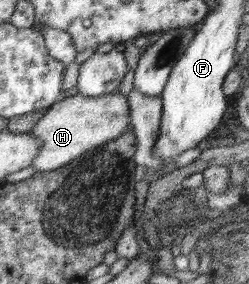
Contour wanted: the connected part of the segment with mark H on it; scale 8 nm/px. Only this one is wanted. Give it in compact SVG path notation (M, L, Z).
M118 91L99 97L87 97L79 93L66 97L48 107L30 131L31 135L41 141L31 167L37 169L37 172L53 172L63 165L68 165L83 153L117 139L129 128L130 123L128 97Z

